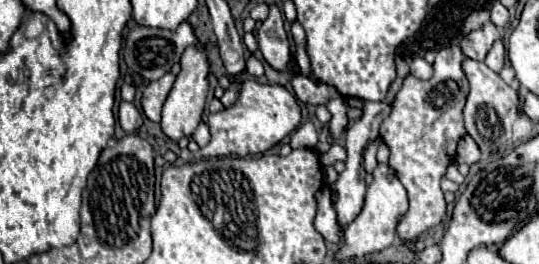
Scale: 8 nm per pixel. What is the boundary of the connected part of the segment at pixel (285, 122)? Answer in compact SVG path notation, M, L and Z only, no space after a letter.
M247 77L241 83L239 99L219 111L209 113L209 131L211 141L201 147L197 153L189 153L185 149L181 157L185 161L193 159L207 159L207 157L247 157L247 155L261 155L275 147L279 141L283 141L289 133L293 133L301 123L301 109L295 101L295 97L281 85L267 85L259 83L253 77Z

